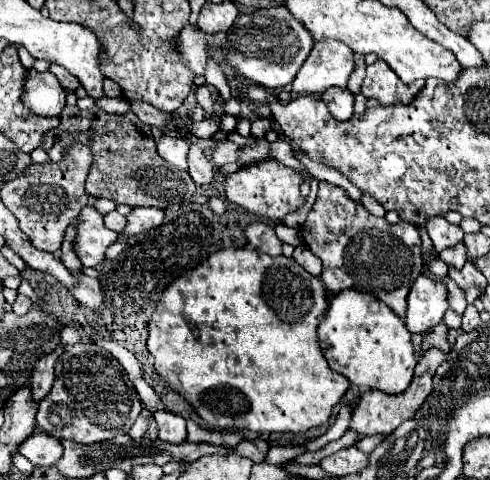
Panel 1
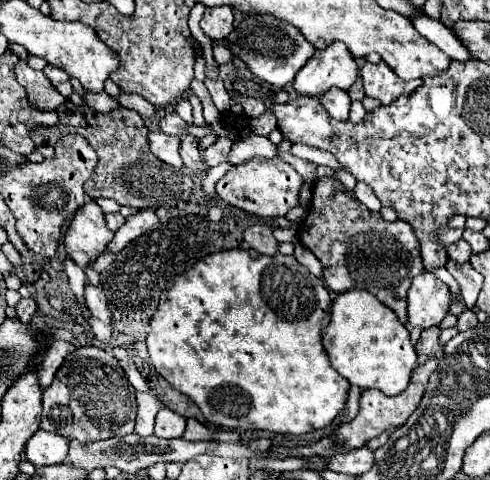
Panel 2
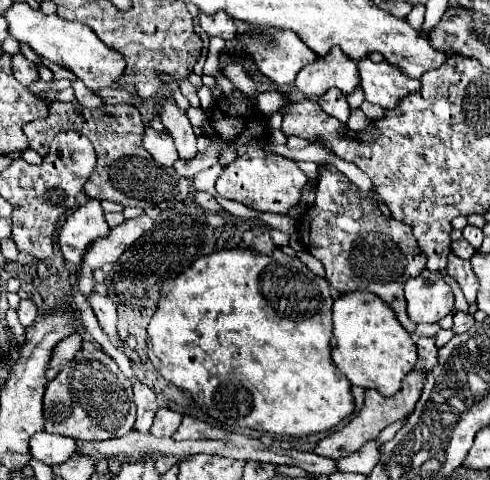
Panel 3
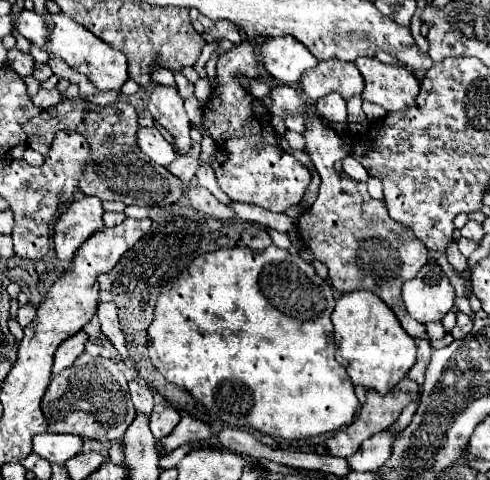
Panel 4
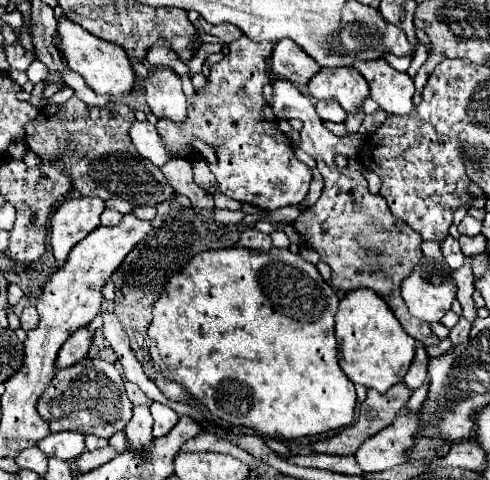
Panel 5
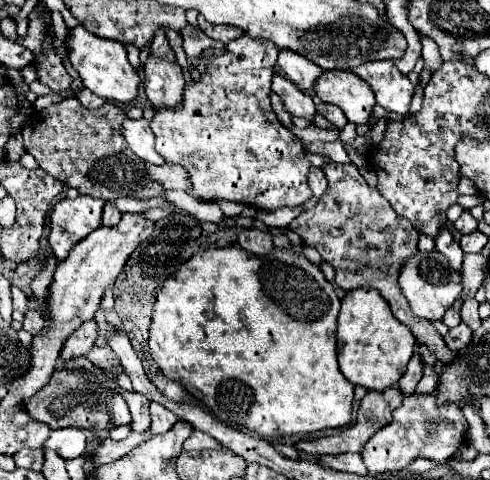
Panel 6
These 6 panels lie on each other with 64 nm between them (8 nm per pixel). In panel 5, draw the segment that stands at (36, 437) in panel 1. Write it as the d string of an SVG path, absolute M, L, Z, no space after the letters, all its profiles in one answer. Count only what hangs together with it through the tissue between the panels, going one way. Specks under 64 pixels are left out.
M58 432L48 434L36 444L46 456L54 456L60 460L72 460L84 452L84 436L78 432Z

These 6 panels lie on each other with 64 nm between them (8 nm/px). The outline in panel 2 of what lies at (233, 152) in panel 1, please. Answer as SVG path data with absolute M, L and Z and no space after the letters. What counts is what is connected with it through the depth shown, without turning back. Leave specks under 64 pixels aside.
M218 138L218 142L214 142L212 146L206 148L204 152L204 162L206 166L218 166L222 162L228 162L230 156L230 140L228 138Z

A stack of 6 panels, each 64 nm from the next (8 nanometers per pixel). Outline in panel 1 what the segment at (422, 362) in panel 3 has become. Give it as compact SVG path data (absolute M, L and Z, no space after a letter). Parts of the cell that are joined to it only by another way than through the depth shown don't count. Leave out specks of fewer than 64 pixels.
M442 320L438 326L434 326L430 332L426 332L422 336L422 350L426 352L426 348L440 348L440 350L446 350L450 352L450 342L448 342L448 326L446 322Z

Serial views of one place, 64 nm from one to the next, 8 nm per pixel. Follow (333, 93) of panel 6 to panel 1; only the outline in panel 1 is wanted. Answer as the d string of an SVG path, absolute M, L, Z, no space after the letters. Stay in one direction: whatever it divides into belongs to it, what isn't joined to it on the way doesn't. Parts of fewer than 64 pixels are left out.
M316 40L310 56L298 70L292 90L298 94L322 94L330 86L346 86L354 70L354 54L344 42Z

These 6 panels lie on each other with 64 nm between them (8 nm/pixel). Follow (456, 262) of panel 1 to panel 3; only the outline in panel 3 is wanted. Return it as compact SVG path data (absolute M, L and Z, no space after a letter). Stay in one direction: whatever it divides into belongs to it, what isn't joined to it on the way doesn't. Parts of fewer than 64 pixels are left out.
M460 238L460 240L452 242L452 252L454 252L458 258L468 260L468 258L474 254L474 248L472 248L464 238Z

